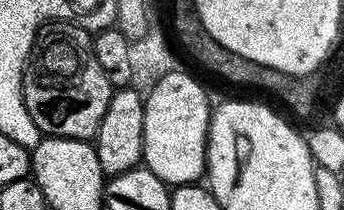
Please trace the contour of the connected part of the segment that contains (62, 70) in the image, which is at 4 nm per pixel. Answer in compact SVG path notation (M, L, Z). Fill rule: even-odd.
M54 21L45 24L38 30L33 43L33 52L29 54L29 61L25 64L25 74L21 76L21 92L23 93L23 101L27 105L27 113L31 113L31 121L35 121L35 125L40 129L42 136L55 139L88 139L93 141L97 138L97 130L103 121L103 113L107 113L107 105L111 101L115 88L109 83L108 74L103 71L99 61L96 60L90 32L84 26L81 28L76 27L77 25L73 21Z

